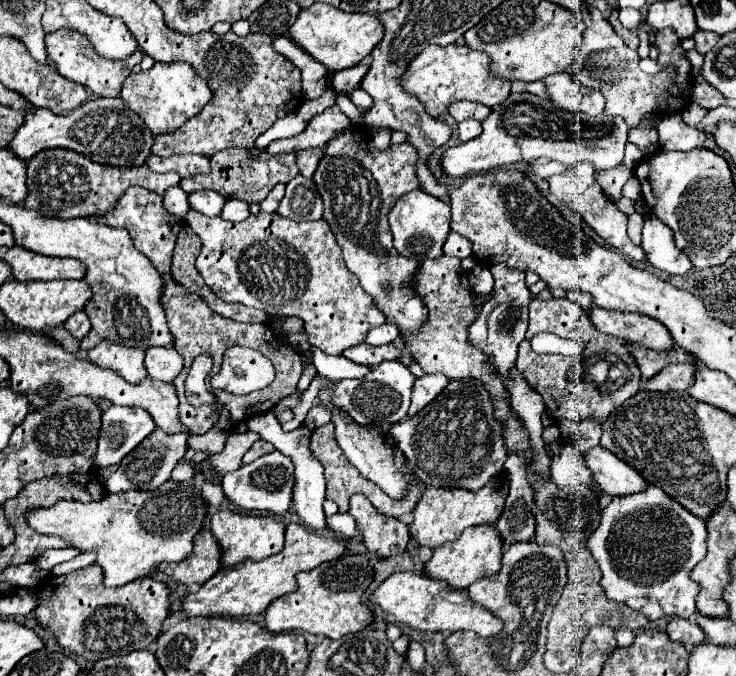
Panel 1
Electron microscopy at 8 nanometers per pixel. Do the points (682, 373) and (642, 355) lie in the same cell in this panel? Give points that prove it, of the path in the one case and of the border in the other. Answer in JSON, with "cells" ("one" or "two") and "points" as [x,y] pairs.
{"cells":"two","points":[[642,383],[651,380],[651,378],[653,378],[653,376],[656,376],[659,372],[661,372],[661,370],[663,370],[665,366],[688,362]]}

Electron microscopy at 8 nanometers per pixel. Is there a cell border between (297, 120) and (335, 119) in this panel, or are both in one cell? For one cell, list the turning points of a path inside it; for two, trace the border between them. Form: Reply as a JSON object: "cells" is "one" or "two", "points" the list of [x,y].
{"cells":"two","points":[[266,150],[273,140],[290,138],[301,134],[315,116],[319,116],[327,108],[336,105]]}

